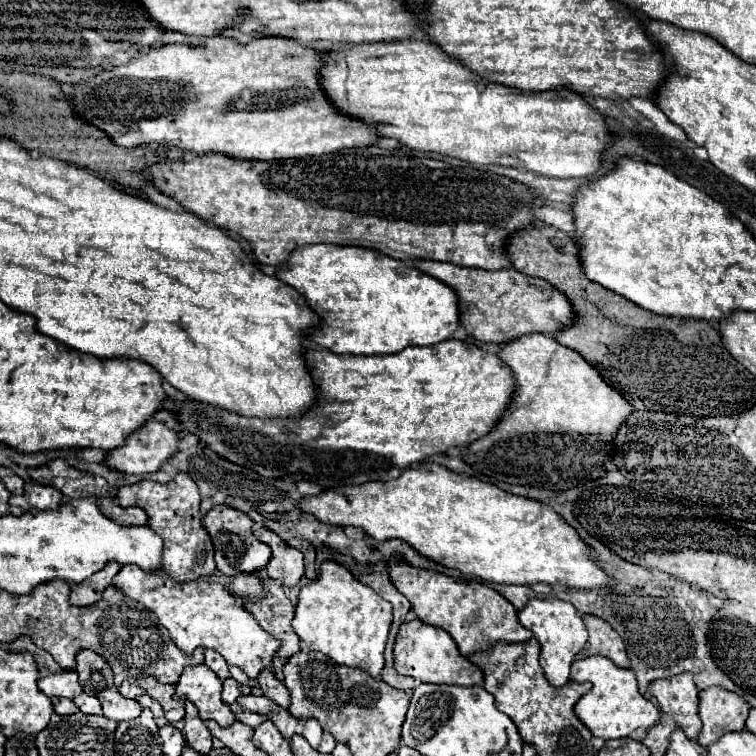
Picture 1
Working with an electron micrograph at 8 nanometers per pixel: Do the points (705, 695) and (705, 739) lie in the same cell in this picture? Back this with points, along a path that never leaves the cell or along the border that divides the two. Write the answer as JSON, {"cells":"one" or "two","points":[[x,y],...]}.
{"cells":"one","points":[[712,717]]}

